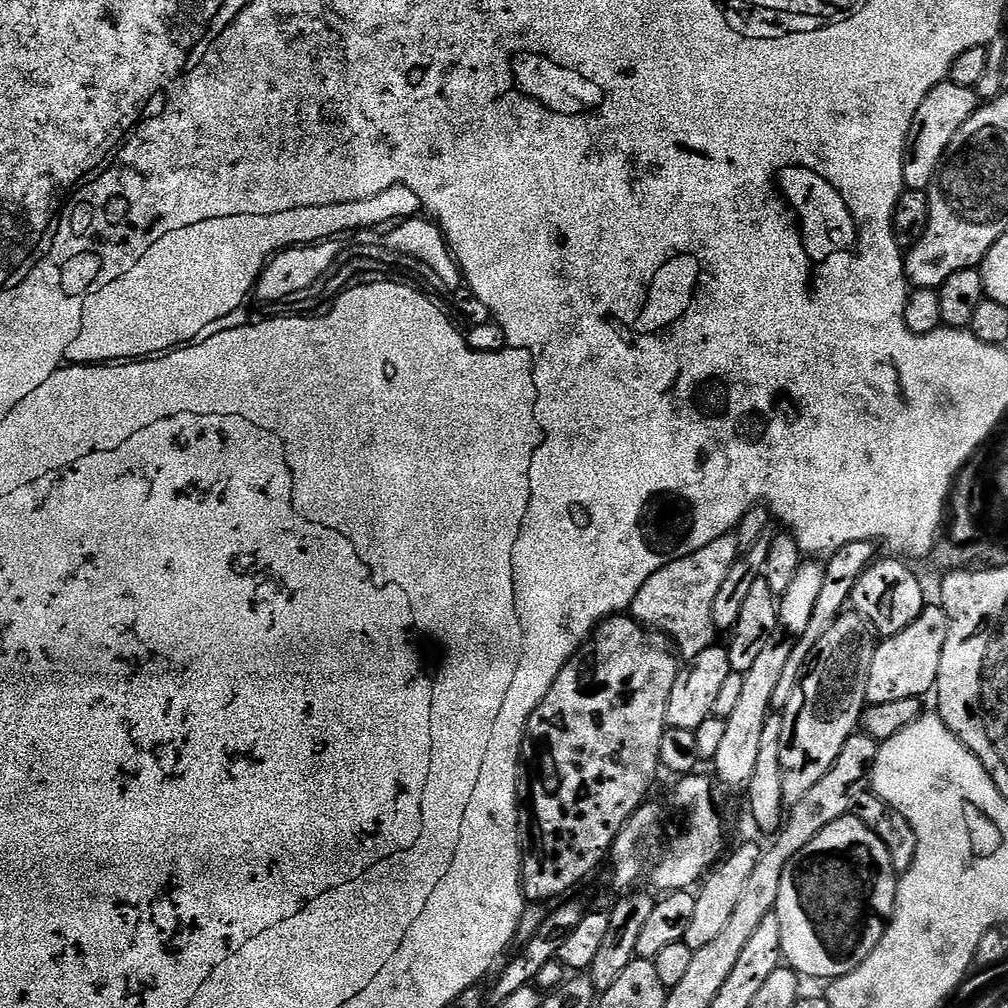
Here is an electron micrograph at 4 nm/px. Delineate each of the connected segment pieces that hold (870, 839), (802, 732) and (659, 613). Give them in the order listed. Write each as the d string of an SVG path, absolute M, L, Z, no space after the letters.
M849 814L830 822L830 826L826 826L818 835L810 838L810 842L806 842L806 846L802 846L802 850L798 850L798 854L794 854L794 858L790 858L790 862L785 866L782 874L782 882L778 886L778 902L774 909L774 915L778 918L778 926L782 930L782 950L787 967L799 972L801 977L813 976L814 979L825 980L825 982L837 980L839 976L853 972L871 954L874 946L878 946L878 942L884 936L884 929L887 928L888 921L892 919L892 911L896 909L897 883L898 874L890 862L890 854L886 850L886 846L857 816Z
M848 610L836 618L814 646L810 663L780 716L780 757L785 805L796 804L802 798L802 794L806 794L813 786L818 786L822 778L826 778L838 754L842 754L842 746L846 746L848 739L860 728L860 717L863 716L866 707L866 678L870 674L872 656L876 653L877 641L872 640L872 636L874 637L874 632L868 621L856 615L855 611Z
M729 532L694 554L662 566L662 570L655 572L642 590L638 590L630 609L631 615L649 629L667 636L685 661L693 660L715 641L716 629L711 618L714 598L741 550L735 533Z

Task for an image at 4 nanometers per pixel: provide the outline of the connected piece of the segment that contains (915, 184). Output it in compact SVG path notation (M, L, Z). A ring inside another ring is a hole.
M951 82L938 85L918 106L914 122L908 131L908 141L904 151L904 186L913 192L927 192L936 176L944 155L948 152L954 134L965 124L978 107L978 99L973 89L958 86Z

